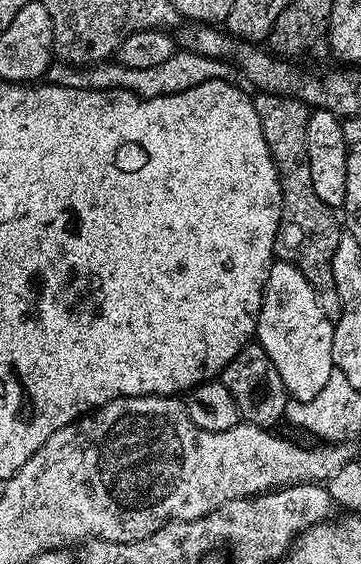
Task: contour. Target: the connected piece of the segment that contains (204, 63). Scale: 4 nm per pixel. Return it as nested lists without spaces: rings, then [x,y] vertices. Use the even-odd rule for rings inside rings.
[[[178,49],[164,64],[155,68],[127,68],[120,64],[98,64],[96,66],[67,66],[54,64],[45,73],[44,81],[51,86],[70,86],[80,90],[130,90],[140,98],[154,98],[187,92],[187,88],[195,88],[199,84],[207,84],[211,80],[230,81],[235,74],[234,67],[217,58],[199,56],[194,50]]]

